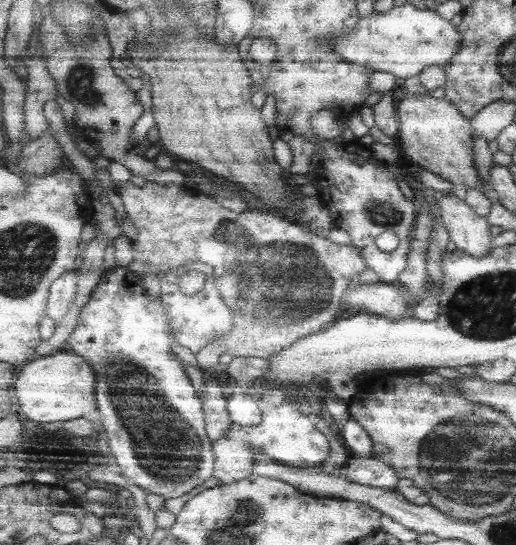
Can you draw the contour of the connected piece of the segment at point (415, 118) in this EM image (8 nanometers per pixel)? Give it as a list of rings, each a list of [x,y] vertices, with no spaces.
[[[427,94],[406,95],[397,101],[400,117],[400,153],[406,154],[413,163],[413,168],[432,172],[455,185],[464,185],[467,190],[481,189],[482,180],[477,175],[473,161],[475,138],[472,121],[465,117],[452,102]]]

